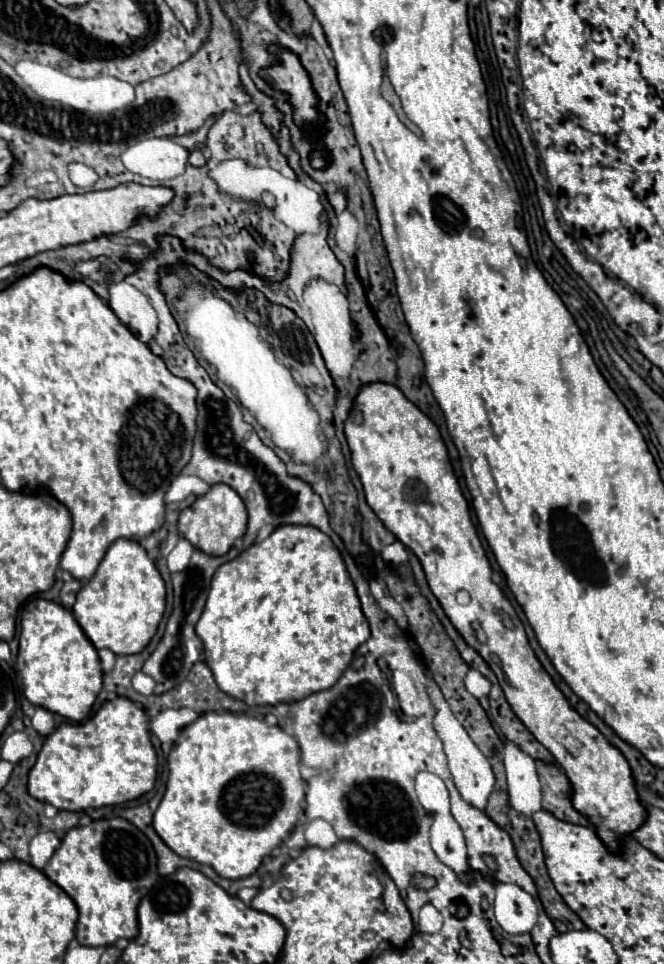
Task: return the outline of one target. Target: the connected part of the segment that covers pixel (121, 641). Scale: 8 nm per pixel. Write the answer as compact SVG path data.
M117 539L109 545L95 575L81 587L73 605L73 615L97 649L111 649L115 655L133 655L147 647L165 611L165 583L147 551L133 539Z

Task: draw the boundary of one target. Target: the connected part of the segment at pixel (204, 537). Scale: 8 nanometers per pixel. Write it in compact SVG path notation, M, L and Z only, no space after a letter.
M215 483L211 489L197 497L197 501L183 509L179 515L179 533L197 549L209 555L223 555L229 551L233 541L245 533L247 511L241 497L225 483Z

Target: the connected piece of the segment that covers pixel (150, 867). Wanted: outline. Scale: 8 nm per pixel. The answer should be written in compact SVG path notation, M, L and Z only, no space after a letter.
M97 819L85 827L69 829L43 871L79 909L75 939L81 945L105 947L121 937L137 937L139 887L153 887L157 879L157 855L151 841L127 819Z

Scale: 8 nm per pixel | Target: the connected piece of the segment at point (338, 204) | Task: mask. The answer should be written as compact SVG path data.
M327 189L327 199L331 203L331 207L335 209L335 215L341 215L341 211L345 209L345 195L339 189Z

